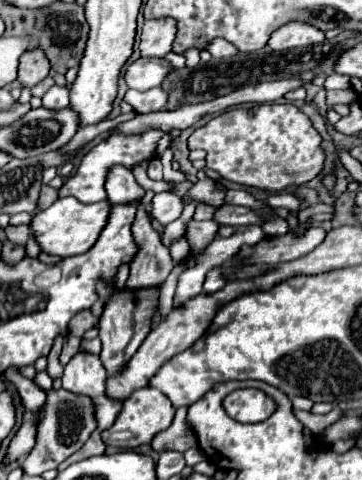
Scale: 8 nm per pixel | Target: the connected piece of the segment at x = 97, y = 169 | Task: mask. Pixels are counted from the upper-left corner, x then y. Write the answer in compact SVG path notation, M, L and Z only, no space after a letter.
M143 132L143 134L137 134L137 136L125 136L125 134L111 134L109 138L105 138L103 142L99 142L97 146L93 146L81 160L81 166L77 168L77 174L69 176L67 182L61 186L59 190L59 196L73 196L81 202L101 202L101 200L107 200L107 194L105 194L105 174L109 170L109 166L113 164L123 164L127 168L131 168L135 162L141 162L145 158L149 158L155 150L155 142L163 136L163 132Z

